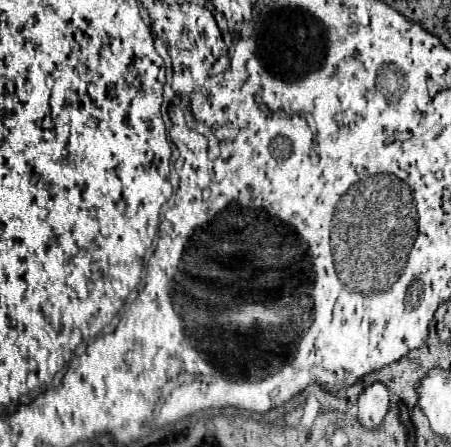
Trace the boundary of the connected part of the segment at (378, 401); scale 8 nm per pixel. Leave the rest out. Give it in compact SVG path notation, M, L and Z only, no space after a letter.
M373 383L357 397L357 419L365 429L377 429L389 411L389 391L383 383Z

